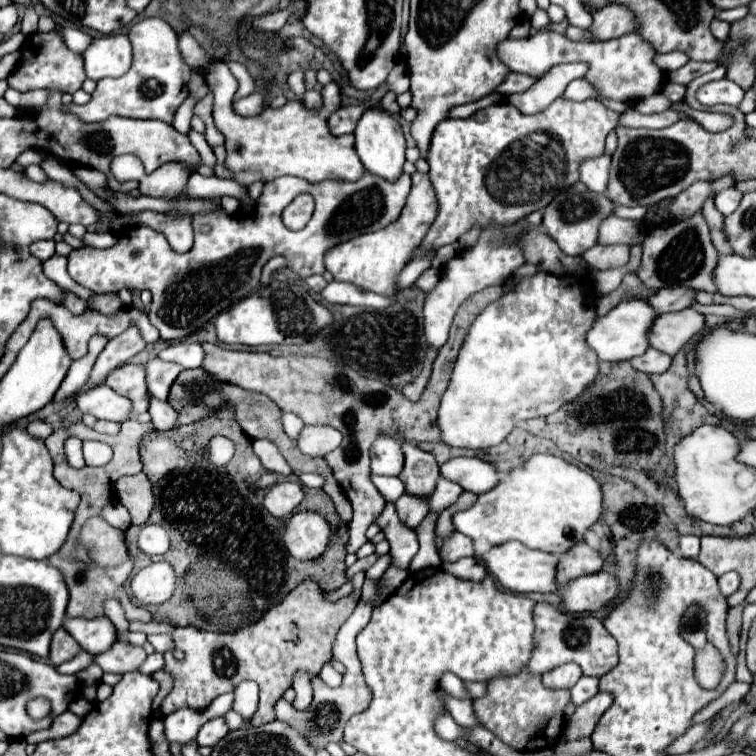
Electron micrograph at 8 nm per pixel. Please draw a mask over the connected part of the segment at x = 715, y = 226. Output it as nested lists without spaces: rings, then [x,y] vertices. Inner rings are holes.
[[[712,197],[704,203],[704,217],[708,221],[708,227],[710,227],[710,233],[712,233],[712,241],[714,241],[714,247],[718,249],[718,253],[720,255],[730,253],[732,247],[728,247],[726,237],[724,237],[724,217],[722,217],[720,211],[716,211]]]

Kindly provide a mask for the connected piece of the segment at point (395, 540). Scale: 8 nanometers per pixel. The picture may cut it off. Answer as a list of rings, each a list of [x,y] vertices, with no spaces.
[[[386,505],[382,515],[376,519],[376,525],[384,531],[386,541],[390,543],[390,557],[392,557],[390,565],[408,571],[414,555],[418,553],[416,533],[400,523],[394,505]]]

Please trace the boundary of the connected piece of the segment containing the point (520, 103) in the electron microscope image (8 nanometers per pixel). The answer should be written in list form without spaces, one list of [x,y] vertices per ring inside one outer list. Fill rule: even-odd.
[[[584,63],[556,65],[556,69],[552,69],[552,73],[546,73],[544,77],[540,77],[538,83],[532,85],[528,91],[508,95],[506,99],[510,103],[514,103],[522,113],[538,113],[544,107],[548,107],[556,97],[560,97],[572,79],[584,77],[586,69],[588,69],[588,65],[584,65]]]

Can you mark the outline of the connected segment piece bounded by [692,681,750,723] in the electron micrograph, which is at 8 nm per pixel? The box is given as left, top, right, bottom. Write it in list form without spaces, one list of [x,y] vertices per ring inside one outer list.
[[[734,681],[718,699],[714,699],[712,703],[708,703],[706,707],[702,707],[696,715],[694,715],[694,719],[692,719],[692,723],[700,723],[700,721],[706,721],[706,719],[710,719],[712,715],[716,715],[720,709],[724,709],[726,705],[732,705],[732,703],[738,703],[738,701],[742,701],[744,699],[744,695],[748,693],[748,689],[750,689],[750,685],[748,683],[738,683],[738,681]]]

